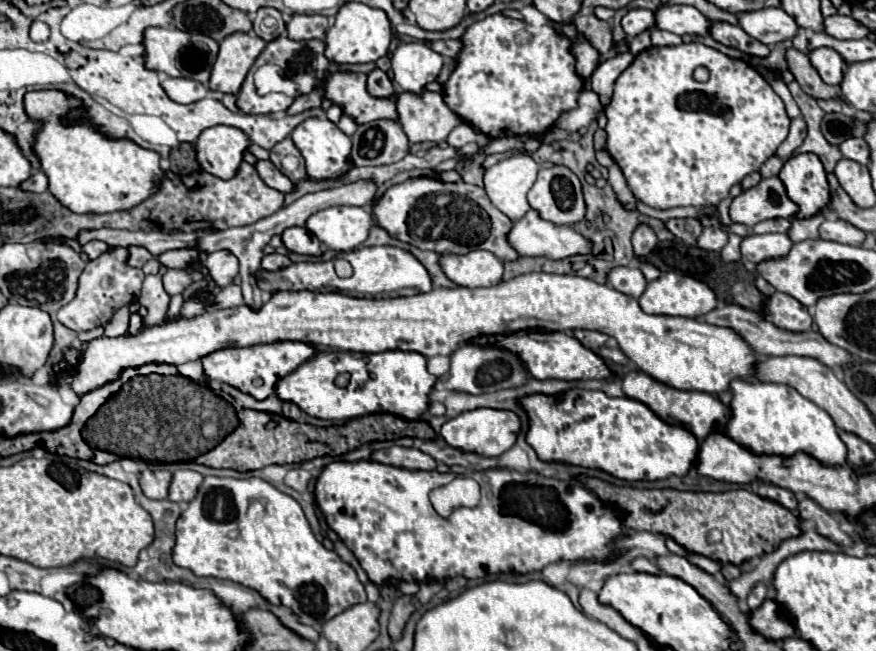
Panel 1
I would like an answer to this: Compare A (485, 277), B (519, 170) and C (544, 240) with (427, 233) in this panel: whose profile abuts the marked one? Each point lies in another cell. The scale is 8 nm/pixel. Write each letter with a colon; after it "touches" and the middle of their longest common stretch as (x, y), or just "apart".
A: touches (473, 249)
B: touches (495, 206)
C: touches (509, 243)

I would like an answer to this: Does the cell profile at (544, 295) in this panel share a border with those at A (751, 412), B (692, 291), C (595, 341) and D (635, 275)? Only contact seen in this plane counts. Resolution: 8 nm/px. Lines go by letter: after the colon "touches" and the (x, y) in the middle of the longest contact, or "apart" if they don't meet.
A: touches (737, 378)
B: touches (664, 314)
C: touches (590, 329)
D: touches (621, 292)

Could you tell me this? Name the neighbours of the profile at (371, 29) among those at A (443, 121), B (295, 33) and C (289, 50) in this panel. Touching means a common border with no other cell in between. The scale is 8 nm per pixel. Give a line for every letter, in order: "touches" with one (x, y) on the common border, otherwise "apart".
A: apart
B: touches (326, 30)
C: touches (325, 54)

